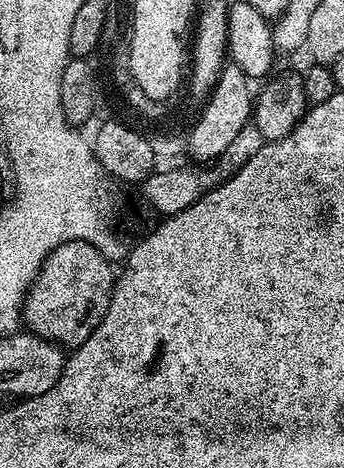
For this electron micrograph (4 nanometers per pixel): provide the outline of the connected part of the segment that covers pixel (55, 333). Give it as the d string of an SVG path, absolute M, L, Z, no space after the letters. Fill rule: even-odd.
M68 241L55 247L41 264L36 281L25 295L24 328L52 339L62 347L83 344L91 331L99 327L113 294L115 269L109 265L112 265L110 258L86 241Z

